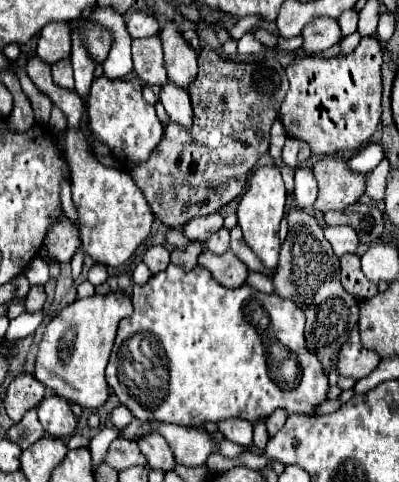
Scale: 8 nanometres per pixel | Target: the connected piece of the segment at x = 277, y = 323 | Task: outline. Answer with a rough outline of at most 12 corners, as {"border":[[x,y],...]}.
{"border":[[196,265],[134,285],[106,381],[140,421],[314,415],[304,313]]}

